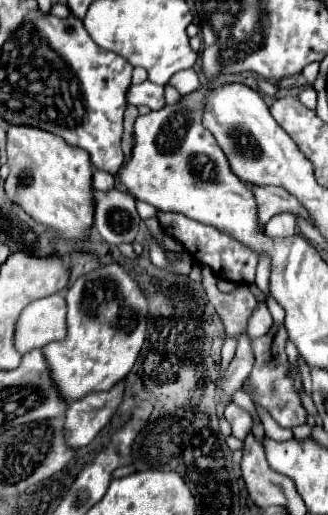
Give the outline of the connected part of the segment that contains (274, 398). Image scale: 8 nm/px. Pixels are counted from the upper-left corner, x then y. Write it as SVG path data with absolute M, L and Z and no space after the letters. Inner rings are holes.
M273 323L269 333L251 341L251 351L253 351L253 357L255 357L255 365L253 365L253 371L249 373L249 377L243 383L243 391L247 395L251 395L253 403L263 407L281 427L293 429L297 425L307 423L307 409L303 407L303 403L297 395L295 379L291 375L291 367L289 367L287 353L285 353L285 343L287 343L287 331L285 331L283 323Z

